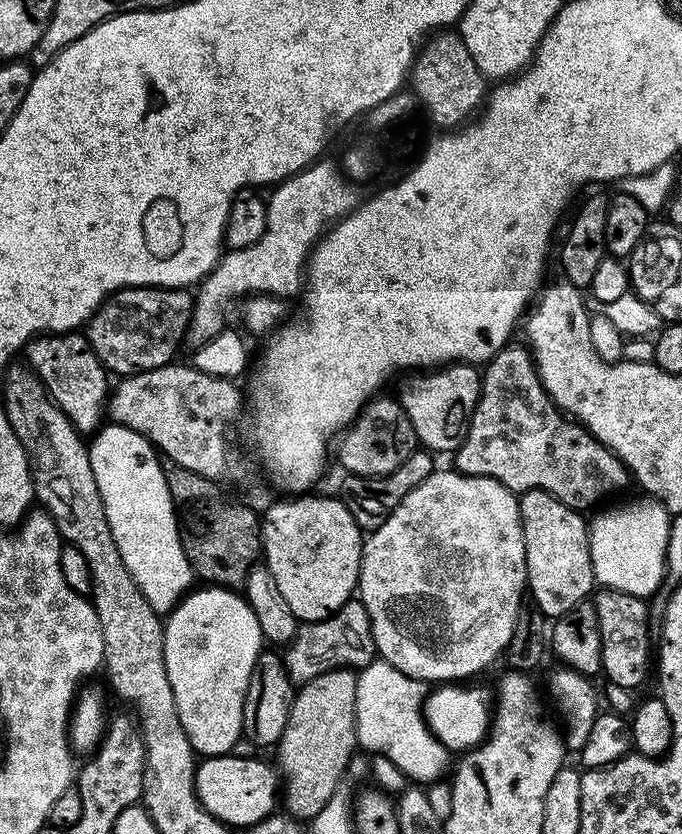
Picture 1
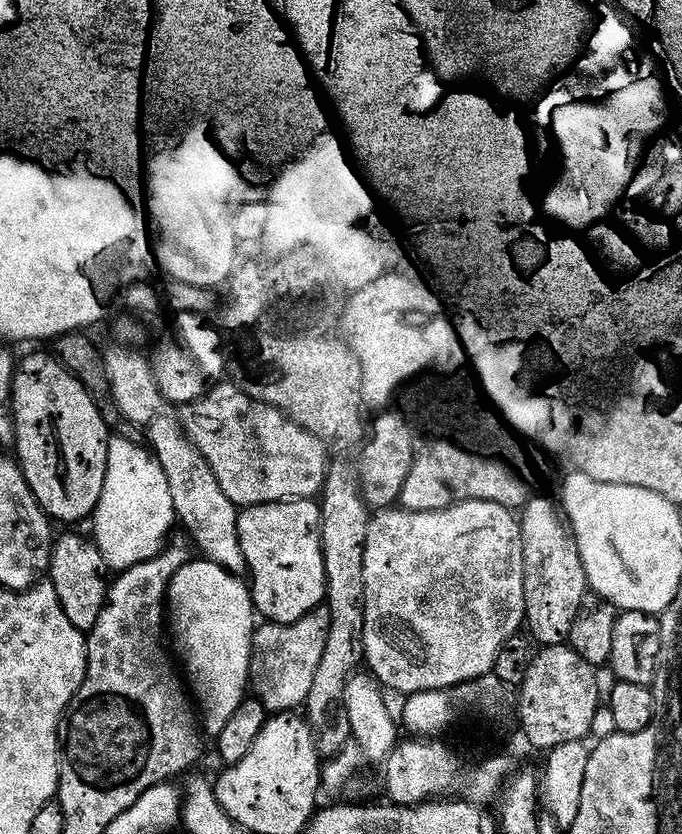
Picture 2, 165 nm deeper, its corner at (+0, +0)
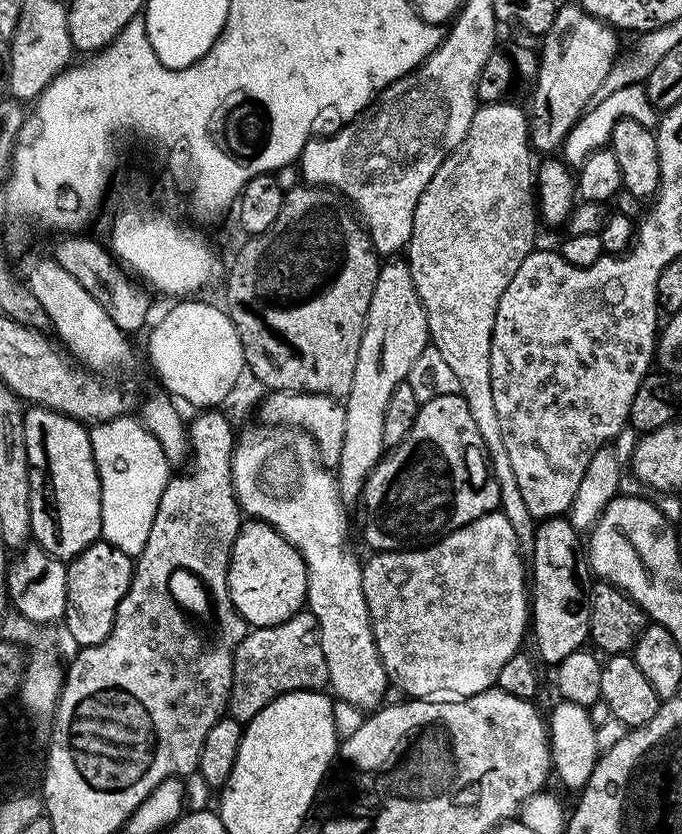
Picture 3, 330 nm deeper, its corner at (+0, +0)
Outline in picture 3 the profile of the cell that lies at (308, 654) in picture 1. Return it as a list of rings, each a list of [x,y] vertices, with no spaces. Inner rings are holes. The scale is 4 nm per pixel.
[[[307,610],[294,615],[278,626],[252,628],[232,652],[232,689],[228,695],[227,715],[233,716],[241,726],[250,723],[269,702],[288,692],[315,692],[328,683],[326,659],[319,646],[319,630],[314,614]]]

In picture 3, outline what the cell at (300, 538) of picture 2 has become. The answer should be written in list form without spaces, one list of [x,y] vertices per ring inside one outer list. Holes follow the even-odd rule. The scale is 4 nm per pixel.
[[[245,519],[228,557],[228,597],[238,615],[252,628],[278,626],[305,607],[305,565],[294,545],[274,526]]]

